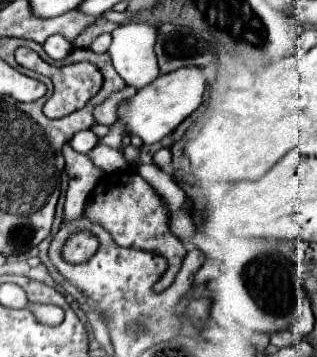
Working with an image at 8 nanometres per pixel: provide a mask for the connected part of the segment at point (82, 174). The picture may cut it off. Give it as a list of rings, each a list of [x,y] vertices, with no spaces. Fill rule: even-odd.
[[[70,143],[62,147],[62,155],[66,161],[68,171],[68,191],[64,203],[64,215],[66,219],[76,219],[84,213],[84,208],[92,189],[102,177],[102,171],[90,161],[88,155],[76,153]]]

